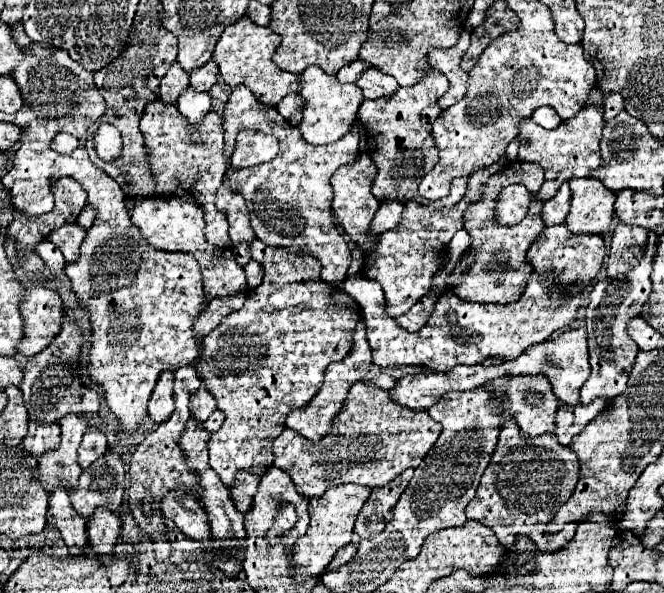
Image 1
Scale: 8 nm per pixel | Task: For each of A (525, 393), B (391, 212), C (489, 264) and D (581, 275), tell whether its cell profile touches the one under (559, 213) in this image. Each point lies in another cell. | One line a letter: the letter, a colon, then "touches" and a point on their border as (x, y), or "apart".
A: apart
B: apart
C: touches (540, 216)
D: touches (554, 225)

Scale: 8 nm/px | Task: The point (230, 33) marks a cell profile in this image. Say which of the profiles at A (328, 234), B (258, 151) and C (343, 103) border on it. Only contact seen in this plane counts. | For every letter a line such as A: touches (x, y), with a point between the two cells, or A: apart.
A: touches (253, 95)
B: apart
C: touches (299, 83)

